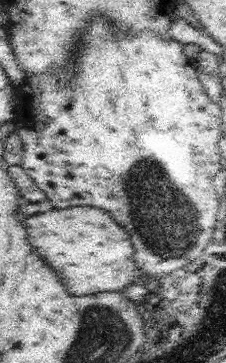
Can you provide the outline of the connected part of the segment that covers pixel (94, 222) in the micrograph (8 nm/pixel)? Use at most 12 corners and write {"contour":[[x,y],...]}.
{"contour":[[83,206],[23,217],[75,296],[138,277],[127,232]]}

